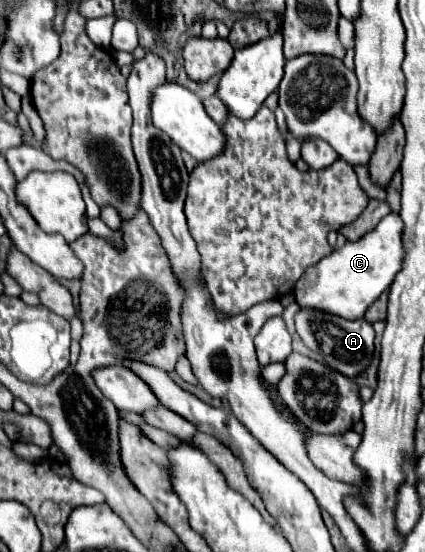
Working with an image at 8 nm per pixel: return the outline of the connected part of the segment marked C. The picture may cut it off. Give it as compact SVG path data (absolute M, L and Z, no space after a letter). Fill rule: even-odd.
M396 213L386 215L378 227L356 243L346 243L342 249L324 257L320 263L304 273L304 279L294 287L300 307L316 307L344 319L360 319L364 311L392 285L396 273L402 269L404 223Z

